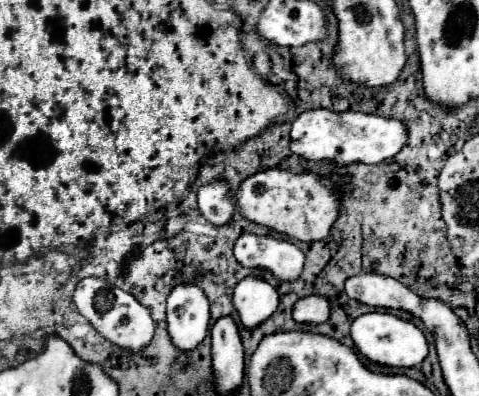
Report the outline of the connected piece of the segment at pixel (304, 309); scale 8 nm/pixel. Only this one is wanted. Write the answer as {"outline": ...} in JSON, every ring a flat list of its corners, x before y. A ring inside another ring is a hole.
{"outline":[[305,296,295,302,293,308,293,318,297,322,307,322,307,324,323,324,329,318,331,312,331,302,325,296]]}

